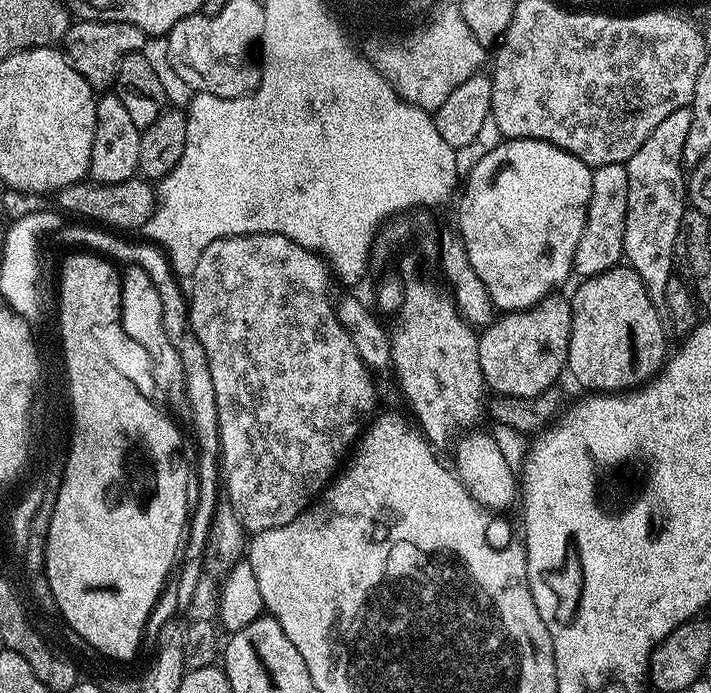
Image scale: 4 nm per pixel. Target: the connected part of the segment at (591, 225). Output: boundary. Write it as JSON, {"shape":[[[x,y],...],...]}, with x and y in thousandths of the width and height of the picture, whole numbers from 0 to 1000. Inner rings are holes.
{"shape":[[[854,237],[845,242],[834,242],[824,326],[819,332],[819,343],[813,343],[813,355],[807,361],[805,380],[805,391],[812,400],[840,398],[873,380],[878,367],[882,302],[882,241],[878,237]]]}

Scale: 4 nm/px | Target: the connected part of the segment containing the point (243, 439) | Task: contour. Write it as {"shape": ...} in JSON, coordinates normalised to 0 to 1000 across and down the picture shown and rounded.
{"shape":[[[364,335],[350,341],[318,341],[312,346],[295,349],[295,355],[284,361],[278,372],[278,384],[267,400],[270,421],[267,416],[264,465],[270,469],[270,481],[278,488],[293,518],[295,545],[301,545],[301,574],[307,586],[307,615],[309,616],[312,696],[314,700],[316,697],[321,701],[322,722],[319,723],[323,732],[332,737],[332,746],[338,749],[338,755],[354,771],[373,768],[408,753],[440,726],[442,719],[449,717],[463,694],[468,691],[470,683],[480,674],[485,662],[484,651],[489,645],[494,648],[502,639],[520,602],[530,593],[527,592],[529,563],[518,550],[519,532],[506,521],[504,505],[498,505],[498,494],[492,494],[492,482],[487,482],[487,476],[475,465],[468,429],[461,429],[461,404],[464,405],[464,388],[443,364],[384,335]]]}

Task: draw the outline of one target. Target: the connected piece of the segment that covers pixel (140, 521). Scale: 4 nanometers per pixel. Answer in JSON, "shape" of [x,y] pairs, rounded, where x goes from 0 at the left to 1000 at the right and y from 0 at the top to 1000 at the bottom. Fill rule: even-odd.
{"shape":[[[127,367],[120,375],[100,375],[93,368],[93,380],[90,491],[101,532],[111,619],[90,710],[84,727],[79,727],[79,750],[73,750],[73,779],[68,779],[65,815],[73,838],[65,848],[79,864],[80,880],[90,887],[89,899],[105,900],[121,924],[128,924],[134,942],[141,945],[142,941],[158,952],[186,952],[197,935],[208,887],[231,848],[236,824],[241,820],[243,824],[249,812],[262,773],[262,758],[267,750],[267,675],[253,659],[249,608],[242,603],[225,606],[233,597],[229,582],[219,589],[203,583],[214,580],[222,570],[219,560],[177,560],[186,563],[186,571],[152,571],[152,554],[160,563],[160,557],[169,554],[163,548],[215,543],[205,505],[177,482],[169,463],[170,394],[165,382],[141,367]]]}

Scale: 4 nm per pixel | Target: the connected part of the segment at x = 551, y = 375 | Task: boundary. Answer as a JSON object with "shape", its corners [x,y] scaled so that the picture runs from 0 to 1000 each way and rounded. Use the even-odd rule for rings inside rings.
{"shape":[[[772,424],[733,450],[699,455],[674,481],[672,522],[681,553],[706,571],[755,571],[778,558],[799,530],[805,442],[797,426]]]}

